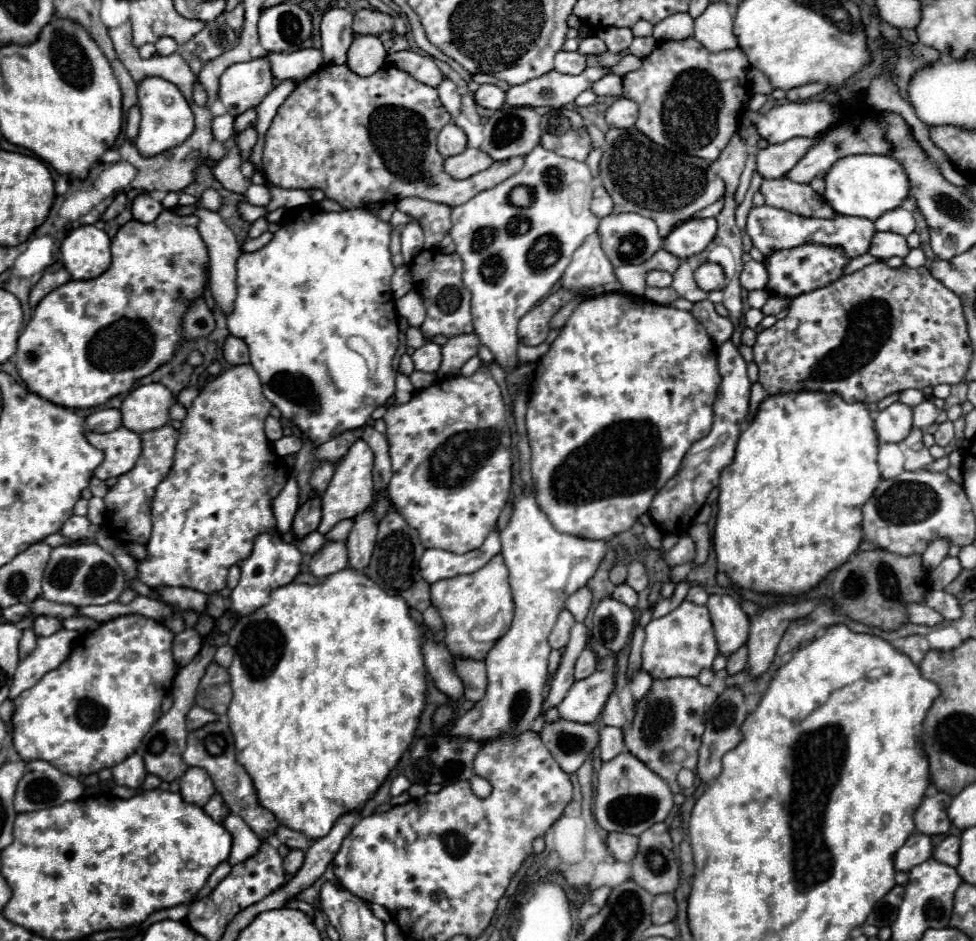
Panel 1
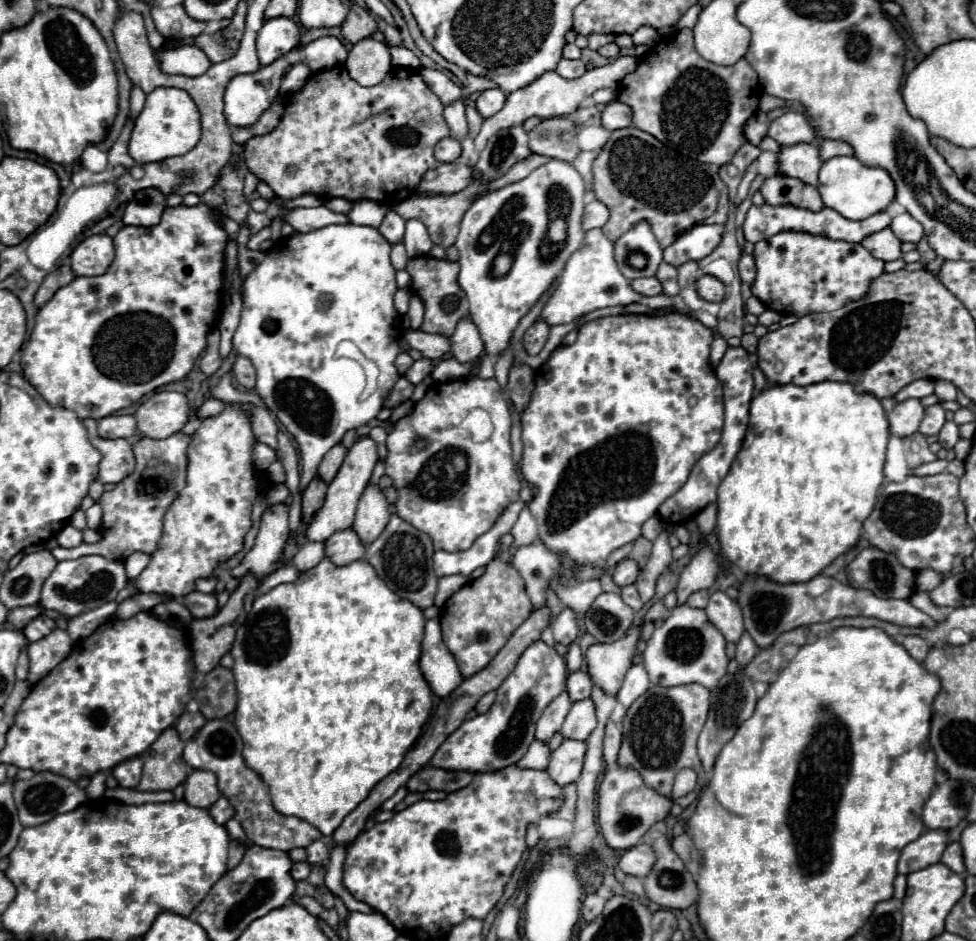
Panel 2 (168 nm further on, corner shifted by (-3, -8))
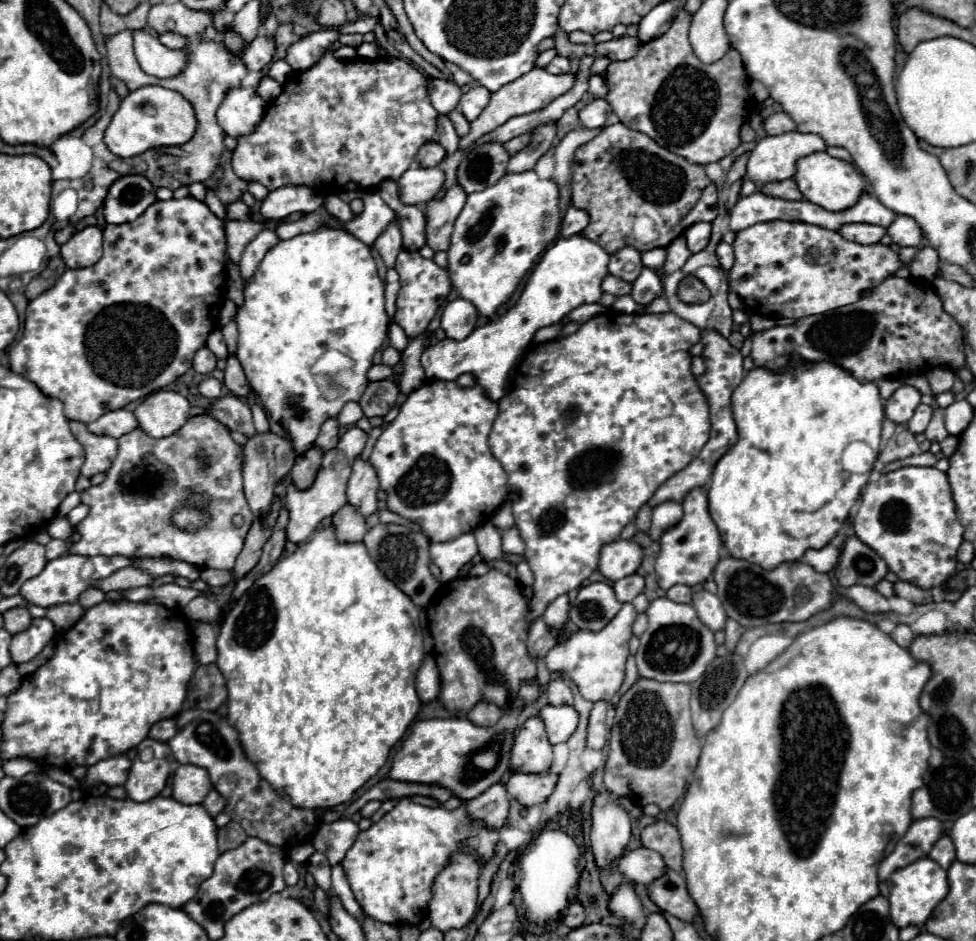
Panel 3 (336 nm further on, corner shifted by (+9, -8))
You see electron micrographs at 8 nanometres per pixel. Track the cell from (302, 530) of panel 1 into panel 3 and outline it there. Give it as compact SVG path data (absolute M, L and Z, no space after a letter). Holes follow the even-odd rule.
M312 447L310 451L298 455L296 463L294 463L292 471L290 471L292 485L296 489L300 489L300 491L310 489L310 485L316 479L316 473L320 469L320 463L322 463L322 451L318 447Z

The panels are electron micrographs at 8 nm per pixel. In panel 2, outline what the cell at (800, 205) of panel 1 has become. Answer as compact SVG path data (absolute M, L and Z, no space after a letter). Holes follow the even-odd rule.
M768 177L760 191L768 205L794 205L810 211L820 211L824 207L818 189L794 177Z

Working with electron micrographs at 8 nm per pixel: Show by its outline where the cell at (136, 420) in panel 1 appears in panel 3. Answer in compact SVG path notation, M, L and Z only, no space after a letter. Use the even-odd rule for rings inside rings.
M156 391L136 409L138 427L150 437L168 437L188 421L190 403L176 391Z

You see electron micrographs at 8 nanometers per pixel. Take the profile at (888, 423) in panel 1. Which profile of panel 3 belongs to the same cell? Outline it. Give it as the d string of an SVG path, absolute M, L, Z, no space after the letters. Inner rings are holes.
M902 385L886 403L884 403L884 415L892 423L908 423L920 405L920 393L910 387Z

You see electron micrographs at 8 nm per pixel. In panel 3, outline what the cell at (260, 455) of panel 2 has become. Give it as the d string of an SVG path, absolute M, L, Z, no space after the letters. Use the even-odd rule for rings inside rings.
M198 415L190 417L176 433L162 437L162 439L152 439L148 437L142 429L134 429L118 439L118 455L116 461L112 463L112 469L108 469L106 479L100 485L94 485L82 493L82 503L90 507L88 517L76 527L76 531L82 535L78 543L72 543L68 553L76 555L104 555L104 557L114 557L114 555L124 555L124 557L172 557L186 561L198 569L232 569L238 553L242 551L244 539L248 529L252 527L252 513L248 509L248 501L242 491L242 465L244 465L244 451L242 445L238 445L230 431L220 425L216 419L208 415ZM204 451L208 453L210 465L204 469L198 463L198 453ZM190 491L200 491L206 497L210 497L210 523L204 529L198 531L180 531L170 523L172 511L186 501L186 495ZM234 515L242 515L244 523L240 527L234 525Z

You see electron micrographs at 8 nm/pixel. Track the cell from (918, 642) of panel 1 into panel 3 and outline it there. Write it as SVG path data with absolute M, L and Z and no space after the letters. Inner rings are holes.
M896 625L896 629L892 631L892 639L894 639L900 647L908 649L910 643L914 641L914 633L912 633L912 629L910 629L908 625Z

